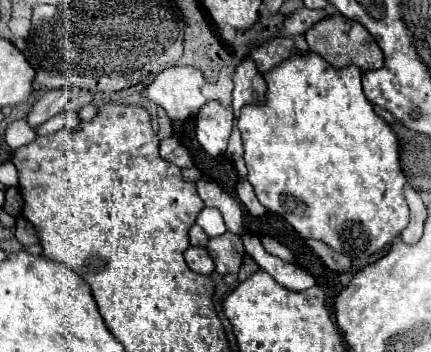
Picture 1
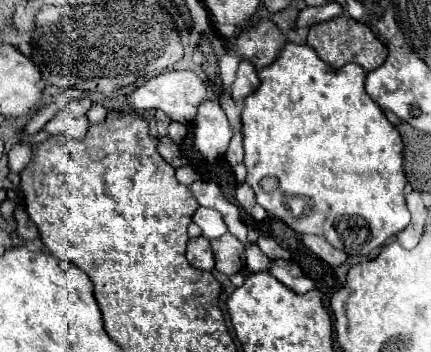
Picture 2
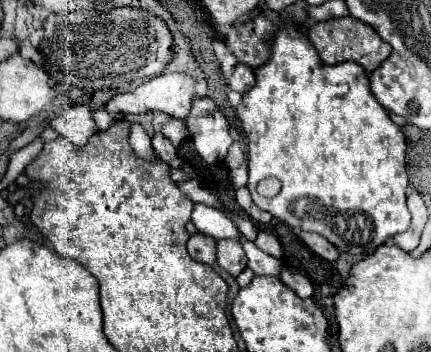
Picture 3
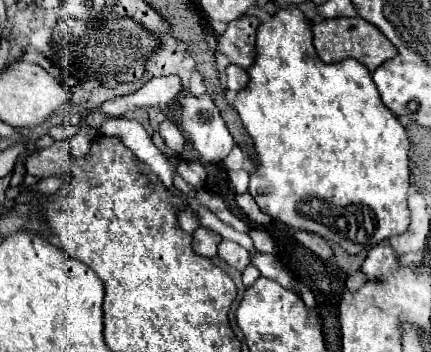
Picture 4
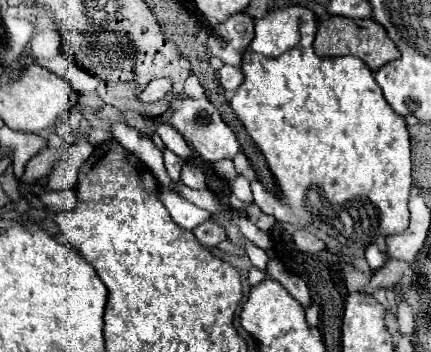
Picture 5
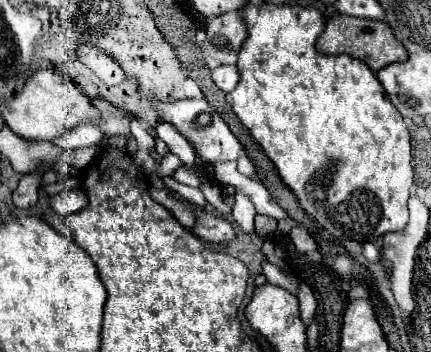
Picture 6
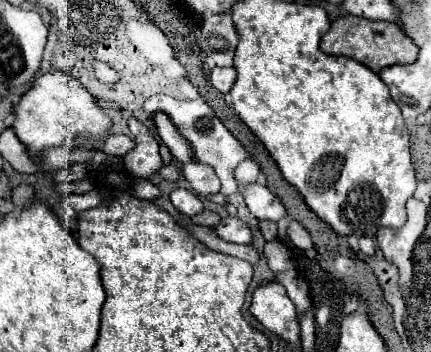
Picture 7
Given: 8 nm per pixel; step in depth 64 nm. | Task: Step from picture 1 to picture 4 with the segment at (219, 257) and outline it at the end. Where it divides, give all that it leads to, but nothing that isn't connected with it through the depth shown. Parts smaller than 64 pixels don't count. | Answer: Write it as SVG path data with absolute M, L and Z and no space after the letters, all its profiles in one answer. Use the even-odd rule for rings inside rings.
M222 240L220 246L218 246L218 256L232 268L236 270L244 270L248 264L250 264L250 256L246 252L246 248L242 248L240 244L236 242L230 242L230 240Z

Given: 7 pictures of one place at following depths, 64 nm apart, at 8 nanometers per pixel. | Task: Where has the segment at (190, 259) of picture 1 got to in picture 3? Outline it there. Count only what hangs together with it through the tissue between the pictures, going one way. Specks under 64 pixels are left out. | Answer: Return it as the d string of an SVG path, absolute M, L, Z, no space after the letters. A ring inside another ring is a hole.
M194 234L188 240L188 254L192 260L202 264L214 264L216 260L216 240L204 234Z

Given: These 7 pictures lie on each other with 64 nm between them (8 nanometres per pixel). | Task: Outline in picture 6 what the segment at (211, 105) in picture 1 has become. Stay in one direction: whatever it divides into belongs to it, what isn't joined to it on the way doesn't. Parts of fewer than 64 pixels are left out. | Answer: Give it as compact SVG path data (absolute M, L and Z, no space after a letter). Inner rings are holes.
M174 100L174 102L154 102L156 110L160 112L160 118L164 122L170 122L182 136L188 138L188 142L194 146L198 156L208 162L226 162L226 160L238 160L238 156L244 154L242 144L238 138L230 132L228 124L216 114L216 110L204 100Z

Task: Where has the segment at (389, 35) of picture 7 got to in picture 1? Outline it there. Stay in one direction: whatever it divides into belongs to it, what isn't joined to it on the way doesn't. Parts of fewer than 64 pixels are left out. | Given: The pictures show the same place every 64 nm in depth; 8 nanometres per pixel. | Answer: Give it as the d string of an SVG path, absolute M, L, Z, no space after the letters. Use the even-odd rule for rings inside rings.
M342 14L326 16L324 20L316 22L304 36L306 36L310 52L322 56L326 62L330 62L336 68L344 68L344 66L354 64L362 72L366 72L366 70L376 70L376 68L380 68L384 64L382 50L378 48L376 40L368 34L368 30L362 24L350 20L350 18L342 16Z

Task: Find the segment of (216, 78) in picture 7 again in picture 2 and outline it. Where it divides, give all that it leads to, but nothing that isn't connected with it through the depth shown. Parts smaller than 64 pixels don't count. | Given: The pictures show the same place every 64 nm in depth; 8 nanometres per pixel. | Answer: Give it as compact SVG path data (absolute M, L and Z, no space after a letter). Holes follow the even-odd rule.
M242 60L240 66L238 66L238 72L236 72L236 80L232 84L232 98L236 102L242 102L258 86L260 86L260 78L258 78L258 72L256 72L254 64L248 62L248 60Z

